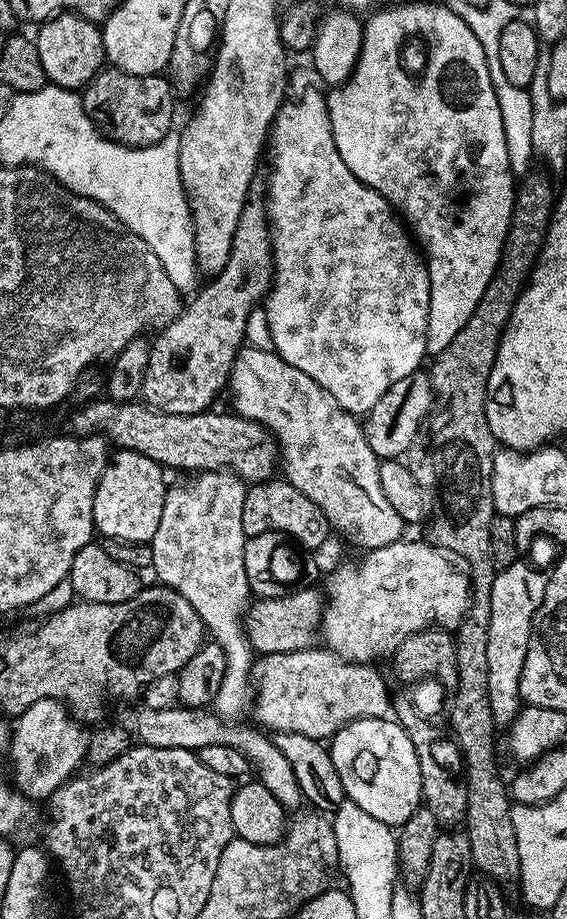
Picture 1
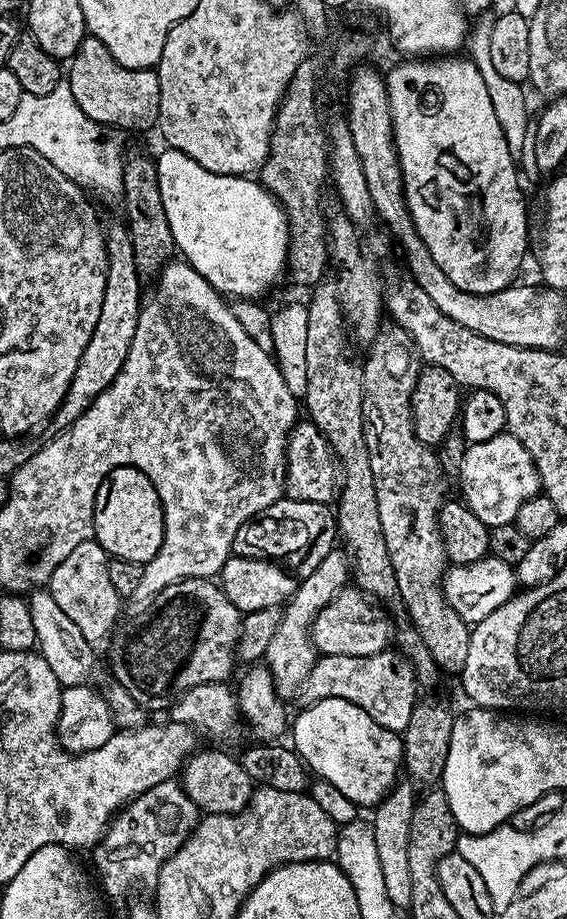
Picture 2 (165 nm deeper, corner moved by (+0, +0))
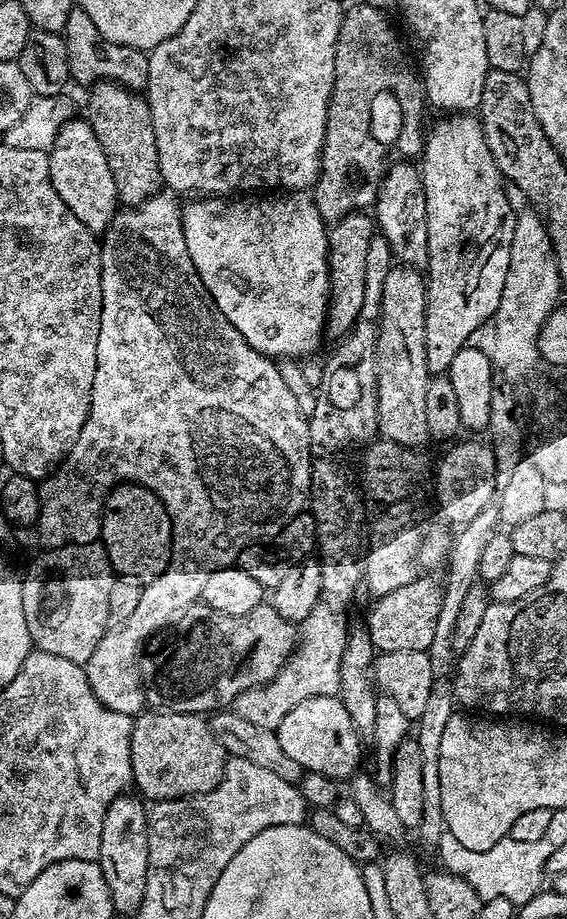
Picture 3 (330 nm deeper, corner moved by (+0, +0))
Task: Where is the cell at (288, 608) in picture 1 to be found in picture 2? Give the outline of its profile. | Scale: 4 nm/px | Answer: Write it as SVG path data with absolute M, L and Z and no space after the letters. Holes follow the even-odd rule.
M346 586L322 610L316 612L312 623L312 644L320 656L349 656L362 658L385 651L394 640L394 623L375 599L369 598L355 586Z

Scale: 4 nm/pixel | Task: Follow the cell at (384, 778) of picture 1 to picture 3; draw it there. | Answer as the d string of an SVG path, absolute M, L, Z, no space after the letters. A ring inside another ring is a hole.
M319 696L294 706L294 710L290 710L286 718L282 718L282 722L274 731L278 742L282 742L285 754L294 758L294 762L301 764L307 771L344 782L361 767L362 736L356 730L339 696Z

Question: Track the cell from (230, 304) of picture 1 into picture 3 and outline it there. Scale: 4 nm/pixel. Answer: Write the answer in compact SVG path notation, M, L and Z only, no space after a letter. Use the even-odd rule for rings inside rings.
M360 2L353 8L345 7L342 26L338 26L336 80L328 102L320 175L314 185L316 209L325 222L341 220L351 212L367 209L375 201L389 159L388 148L380 141L376 128L400 128L396 148L404 155L401 157L419 157L424 146L424 81L417 69L415 72L408 65L388 16L385 9Z

